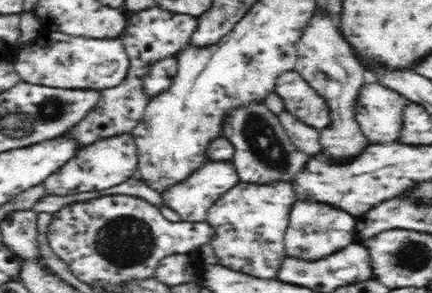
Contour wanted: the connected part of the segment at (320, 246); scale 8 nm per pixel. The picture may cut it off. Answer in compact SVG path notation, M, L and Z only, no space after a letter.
M296 201L290 211L290 225L286 229L286 255L298 259L322 259L334 251L344 249L354 241L354 217L328 203Z

